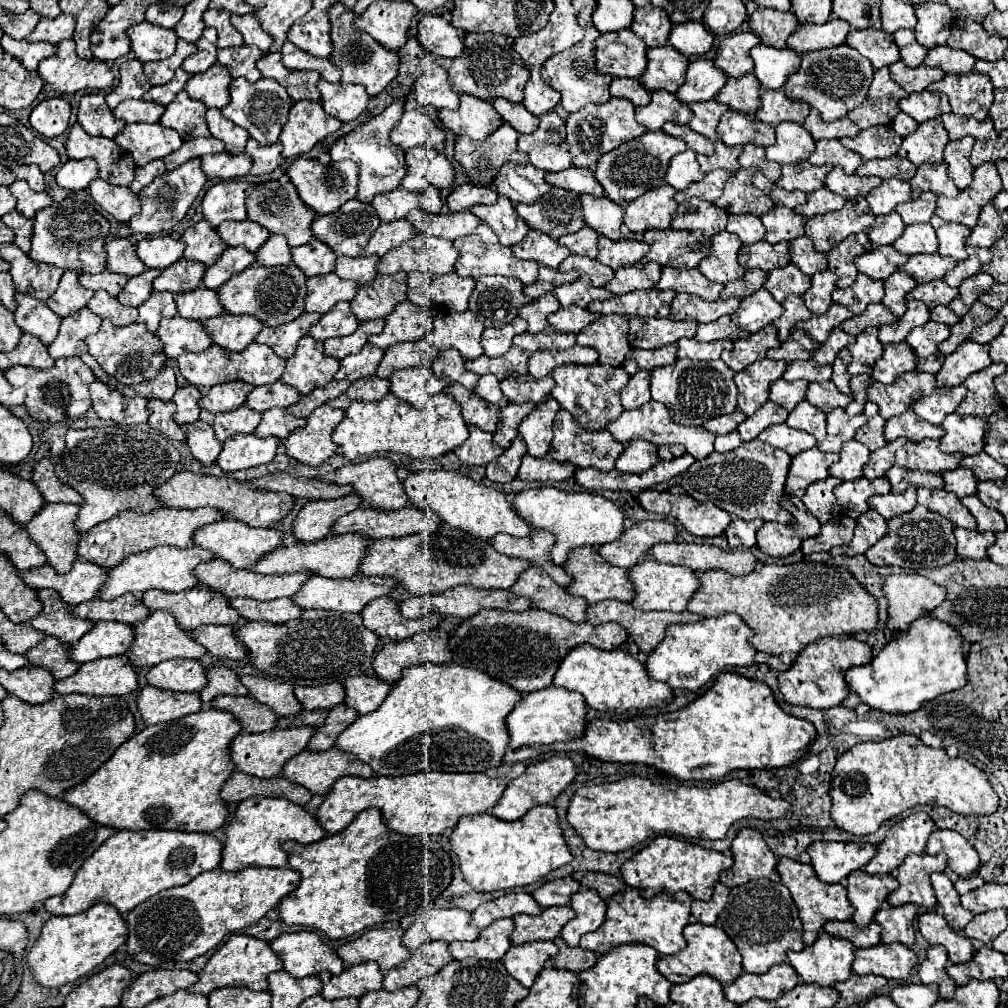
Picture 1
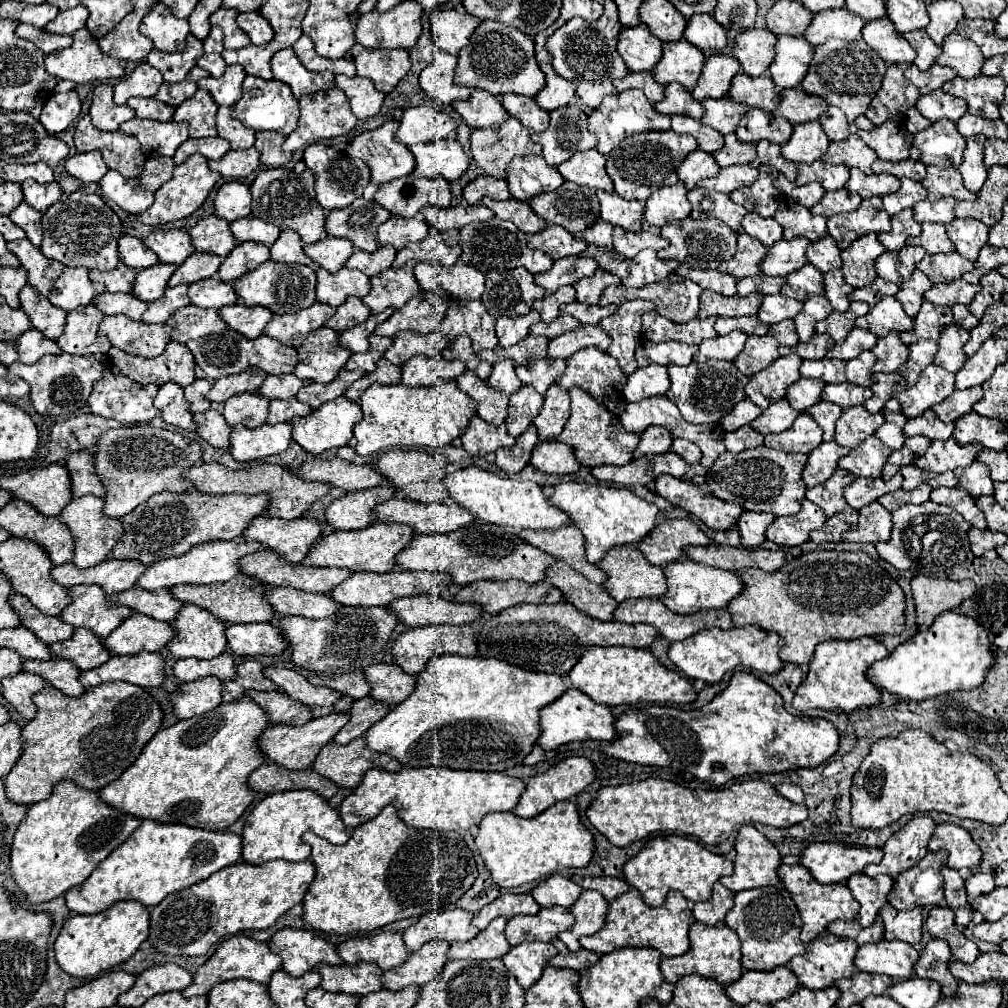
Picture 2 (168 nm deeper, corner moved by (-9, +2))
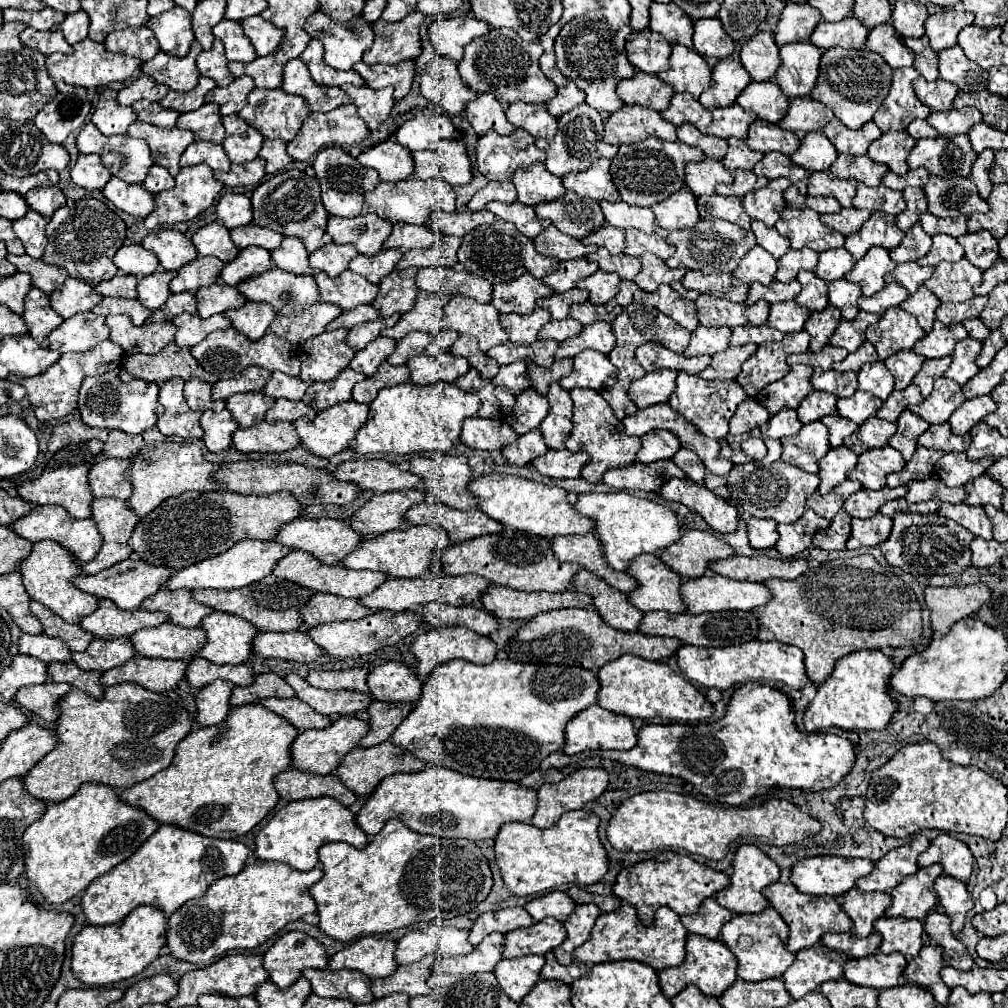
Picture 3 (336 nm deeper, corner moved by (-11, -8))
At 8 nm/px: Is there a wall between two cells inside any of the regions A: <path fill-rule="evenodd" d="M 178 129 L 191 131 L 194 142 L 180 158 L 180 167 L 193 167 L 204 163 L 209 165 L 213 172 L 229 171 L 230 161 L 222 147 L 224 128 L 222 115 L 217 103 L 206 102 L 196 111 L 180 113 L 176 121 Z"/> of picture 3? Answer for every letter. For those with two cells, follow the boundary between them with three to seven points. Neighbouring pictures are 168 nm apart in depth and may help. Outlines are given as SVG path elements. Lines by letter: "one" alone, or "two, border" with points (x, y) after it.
A: two, border (194, 142), (209, 140), (221, 144)

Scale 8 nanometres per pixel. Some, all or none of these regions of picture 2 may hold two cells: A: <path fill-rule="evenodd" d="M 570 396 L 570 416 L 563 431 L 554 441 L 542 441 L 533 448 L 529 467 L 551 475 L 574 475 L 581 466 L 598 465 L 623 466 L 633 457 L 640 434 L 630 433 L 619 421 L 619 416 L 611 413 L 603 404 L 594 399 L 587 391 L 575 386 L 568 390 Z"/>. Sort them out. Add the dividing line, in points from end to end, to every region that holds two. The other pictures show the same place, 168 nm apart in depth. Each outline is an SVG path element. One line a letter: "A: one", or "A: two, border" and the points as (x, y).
A: two, border (556, 440), (568, 444), (573, 450), (575, 458), (582, 465)

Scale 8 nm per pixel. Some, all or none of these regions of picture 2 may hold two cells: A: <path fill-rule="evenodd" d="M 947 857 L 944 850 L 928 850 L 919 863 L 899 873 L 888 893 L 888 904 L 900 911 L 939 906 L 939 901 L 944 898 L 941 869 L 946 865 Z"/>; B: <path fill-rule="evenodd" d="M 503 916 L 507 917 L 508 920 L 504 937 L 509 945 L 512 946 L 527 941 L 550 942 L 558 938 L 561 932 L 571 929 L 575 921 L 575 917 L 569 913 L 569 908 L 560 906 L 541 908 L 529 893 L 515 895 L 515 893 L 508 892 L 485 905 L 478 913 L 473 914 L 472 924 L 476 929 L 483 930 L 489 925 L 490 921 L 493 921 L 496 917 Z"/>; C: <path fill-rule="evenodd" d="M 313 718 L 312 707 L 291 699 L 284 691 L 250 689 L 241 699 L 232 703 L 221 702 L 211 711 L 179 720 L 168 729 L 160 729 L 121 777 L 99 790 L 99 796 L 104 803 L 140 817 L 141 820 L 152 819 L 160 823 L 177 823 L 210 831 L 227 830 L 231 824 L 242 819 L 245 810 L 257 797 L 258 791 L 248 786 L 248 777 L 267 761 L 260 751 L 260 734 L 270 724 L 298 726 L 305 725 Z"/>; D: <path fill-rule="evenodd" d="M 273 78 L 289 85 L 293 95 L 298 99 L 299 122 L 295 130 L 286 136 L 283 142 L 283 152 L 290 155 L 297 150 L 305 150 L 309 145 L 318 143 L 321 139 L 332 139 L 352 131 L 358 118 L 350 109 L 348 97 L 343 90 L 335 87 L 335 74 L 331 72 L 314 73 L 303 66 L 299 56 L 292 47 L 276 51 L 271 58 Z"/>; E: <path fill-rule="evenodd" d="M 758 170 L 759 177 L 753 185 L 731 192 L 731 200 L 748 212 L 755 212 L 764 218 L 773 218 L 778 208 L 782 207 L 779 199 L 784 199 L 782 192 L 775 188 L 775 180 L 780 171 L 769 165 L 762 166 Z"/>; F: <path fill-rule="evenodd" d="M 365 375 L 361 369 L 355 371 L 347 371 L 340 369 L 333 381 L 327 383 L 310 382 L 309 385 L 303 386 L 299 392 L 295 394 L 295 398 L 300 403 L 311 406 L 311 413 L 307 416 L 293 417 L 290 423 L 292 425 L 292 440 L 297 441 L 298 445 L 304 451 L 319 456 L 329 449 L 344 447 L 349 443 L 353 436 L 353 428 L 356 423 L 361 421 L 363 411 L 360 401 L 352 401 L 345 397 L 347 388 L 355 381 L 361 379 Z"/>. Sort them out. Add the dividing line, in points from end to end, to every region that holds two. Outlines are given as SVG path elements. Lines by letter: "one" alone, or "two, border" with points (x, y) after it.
A: one
B: two, border (541, 909), (534, 914), (515, 914), (507, 919)
C: two, border (244, 696), (250, 697), (262, 708), (268, 716), (270, 723)
D: two, border (334, 87), (301, 96), (298, 100)
E: one
F: two, border (344, 394), (327, 400), (321, 406), (312, 410)

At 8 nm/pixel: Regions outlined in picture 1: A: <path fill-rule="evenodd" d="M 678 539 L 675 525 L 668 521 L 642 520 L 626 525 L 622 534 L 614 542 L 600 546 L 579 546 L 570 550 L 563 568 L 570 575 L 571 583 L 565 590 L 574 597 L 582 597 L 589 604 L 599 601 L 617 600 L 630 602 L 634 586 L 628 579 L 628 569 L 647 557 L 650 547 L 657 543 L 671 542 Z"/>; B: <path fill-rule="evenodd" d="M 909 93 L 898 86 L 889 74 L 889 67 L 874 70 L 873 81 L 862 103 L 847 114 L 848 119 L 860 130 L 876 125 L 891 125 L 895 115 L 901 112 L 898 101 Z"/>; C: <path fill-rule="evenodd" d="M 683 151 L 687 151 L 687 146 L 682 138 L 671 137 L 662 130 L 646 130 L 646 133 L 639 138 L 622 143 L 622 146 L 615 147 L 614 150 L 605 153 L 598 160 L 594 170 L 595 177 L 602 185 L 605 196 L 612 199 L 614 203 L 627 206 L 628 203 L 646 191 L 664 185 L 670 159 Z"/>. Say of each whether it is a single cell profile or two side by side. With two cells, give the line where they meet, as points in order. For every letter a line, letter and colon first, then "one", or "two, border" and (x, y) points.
A: two, border (597, 546), (597, 552), (607, 562), (626, 570)
B: one
C: one

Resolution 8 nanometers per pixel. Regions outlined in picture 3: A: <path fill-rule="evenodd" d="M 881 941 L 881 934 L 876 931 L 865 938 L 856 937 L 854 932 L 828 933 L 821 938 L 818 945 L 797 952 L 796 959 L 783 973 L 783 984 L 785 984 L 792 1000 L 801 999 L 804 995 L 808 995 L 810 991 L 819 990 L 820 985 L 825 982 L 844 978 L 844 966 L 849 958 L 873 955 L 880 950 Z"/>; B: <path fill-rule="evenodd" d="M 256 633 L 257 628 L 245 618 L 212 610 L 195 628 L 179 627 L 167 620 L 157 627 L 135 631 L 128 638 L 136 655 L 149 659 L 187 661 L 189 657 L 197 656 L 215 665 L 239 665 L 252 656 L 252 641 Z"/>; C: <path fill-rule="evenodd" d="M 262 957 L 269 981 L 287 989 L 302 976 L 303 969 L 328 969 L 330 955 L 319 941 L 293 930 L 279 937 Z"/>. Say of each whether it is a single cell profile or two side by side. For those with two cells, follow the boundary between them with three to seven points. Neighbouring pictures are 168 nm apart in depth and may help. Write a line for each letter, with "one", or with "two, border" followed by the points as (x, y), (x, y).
A: two, border (819, 942), (829, 948), (842, 951), (850, 957)
B: two, border (200, 625), (205, 634), (205, 643), (196, 655)
C: one

